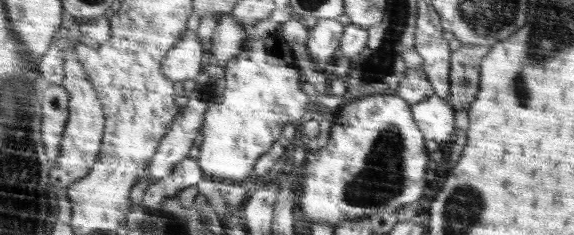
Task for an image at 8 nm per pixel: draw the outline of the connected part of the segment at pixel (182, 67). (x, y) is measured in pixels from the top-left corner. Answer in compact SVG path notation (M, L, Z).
M187 31L185 38L167 55L163 62L163 76L174 83L191 82L201 71L204 51L196 31Z

